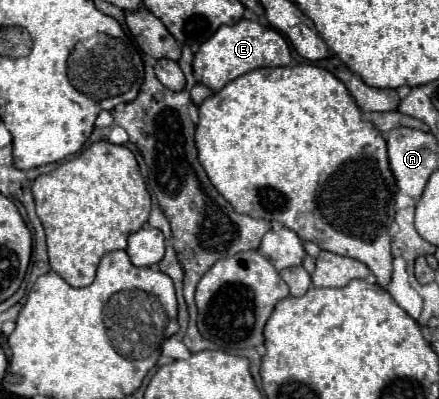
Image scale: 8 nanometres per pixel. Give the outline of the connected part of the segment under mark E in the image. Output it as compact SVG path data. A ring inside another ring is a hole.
M242 19L236 25L222 25L196 53L194 57L194 71L202 77L204 83L212 91L220 91L226 83L234 81L236 77L250 73L258 67L282 67L290 65L292 53L288 41L282 37L280 31L274 27L260 25L256 21Z

